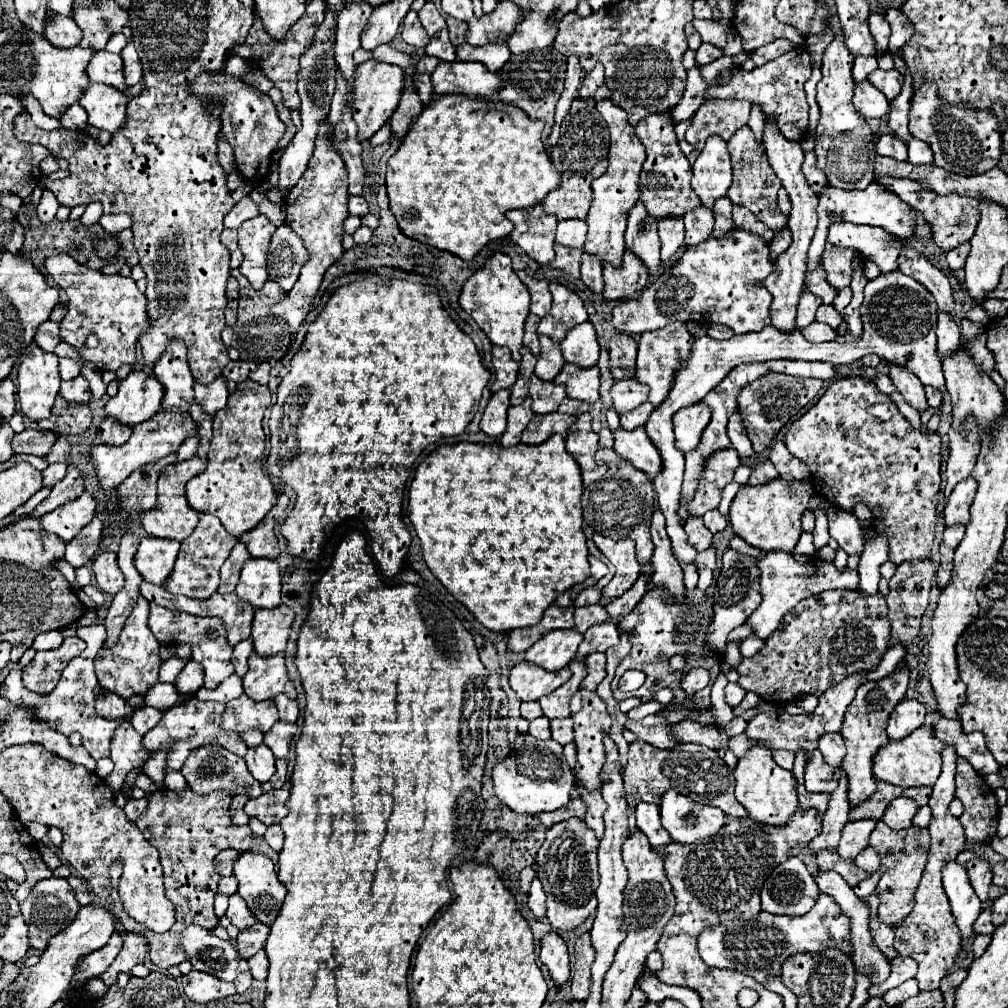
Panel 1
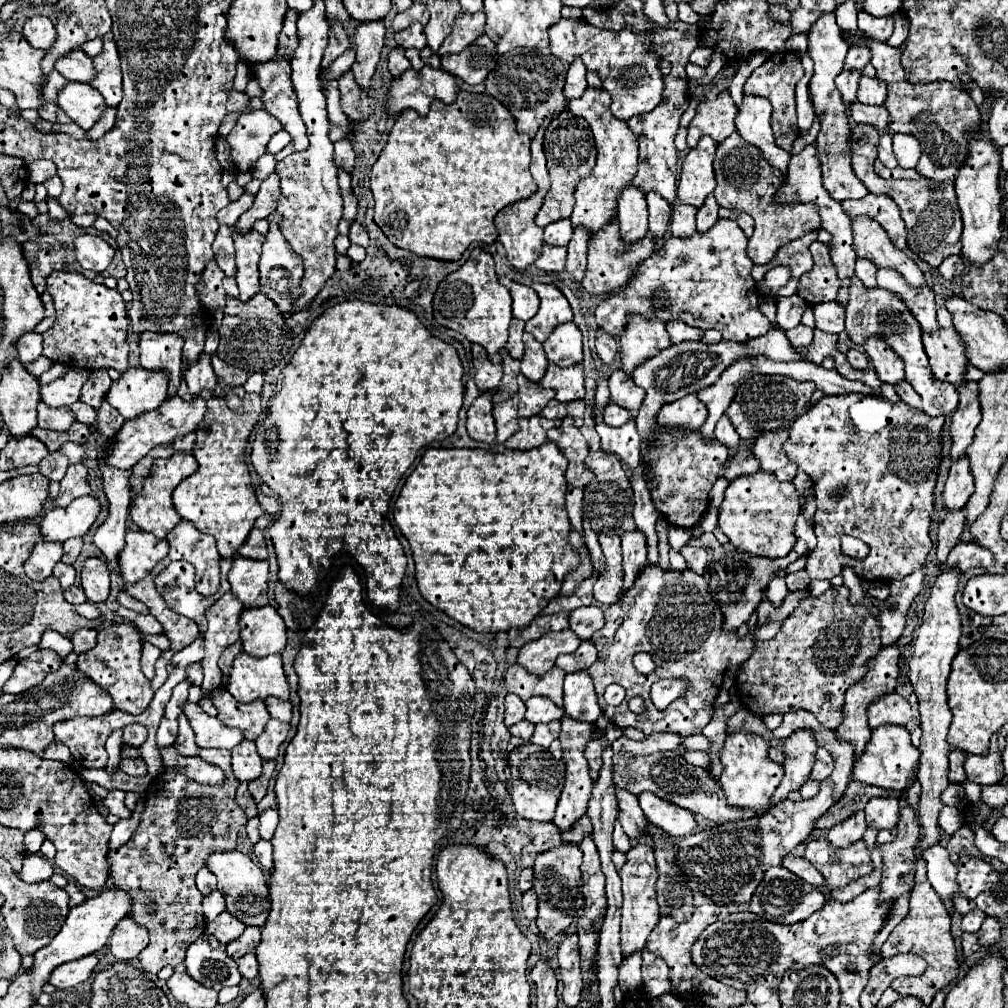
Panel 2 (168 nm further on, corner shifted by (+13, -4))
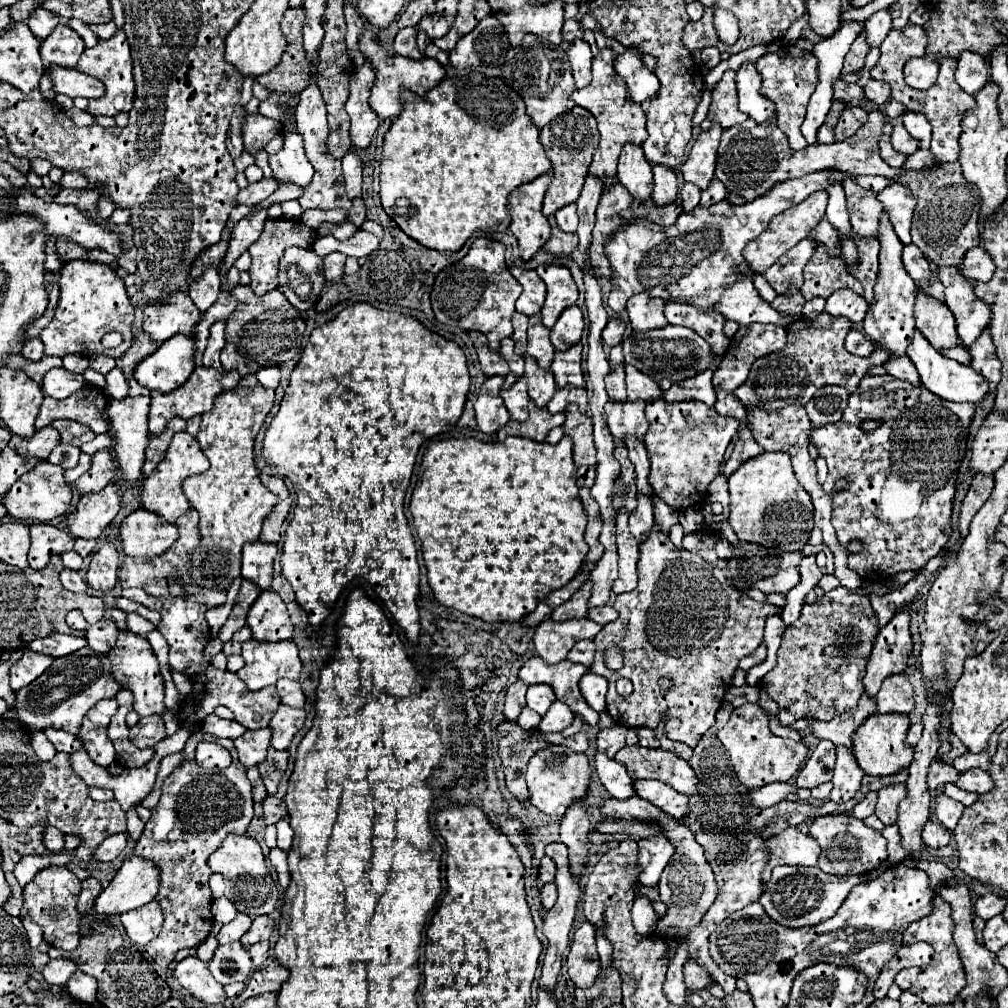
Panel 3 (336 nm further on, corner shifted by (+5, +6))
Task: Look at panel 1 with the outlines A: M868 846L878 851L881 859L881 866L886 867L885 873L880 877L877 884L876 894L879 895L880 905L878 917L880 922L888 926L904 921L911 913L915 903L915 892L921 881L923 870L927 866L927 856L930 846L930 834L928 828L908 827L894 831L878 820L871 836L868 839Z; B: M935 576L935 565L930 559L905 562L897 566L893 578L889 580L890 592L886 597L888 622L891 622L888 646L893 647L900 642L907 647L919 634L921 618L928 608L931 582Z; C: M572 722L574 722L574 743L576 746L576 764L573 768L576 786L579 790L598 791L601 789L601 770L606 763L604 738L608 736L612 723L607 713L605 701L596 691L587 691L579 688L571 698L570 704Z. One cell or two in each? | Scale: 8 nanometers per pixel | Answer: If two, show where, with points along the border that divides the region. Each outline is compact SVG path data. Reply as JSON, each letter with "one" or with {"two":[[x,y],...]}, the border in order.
{"A":"one","B":"one","C":"one"}

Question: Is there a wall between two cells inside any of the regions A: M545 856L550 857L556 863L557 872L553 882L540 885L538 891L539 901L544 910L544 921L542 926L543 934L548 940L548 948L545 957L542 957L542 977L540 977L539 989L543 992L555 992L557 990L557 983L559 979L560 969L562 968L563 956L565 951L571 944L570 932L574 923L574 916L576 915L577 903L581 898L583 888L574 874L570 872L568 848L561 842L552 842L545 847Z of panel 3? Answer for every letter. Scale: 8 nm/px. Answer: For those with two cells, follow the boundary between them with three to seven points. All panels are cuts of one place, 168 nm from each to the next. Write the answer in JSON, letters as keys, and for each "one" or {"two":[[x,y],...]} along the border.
{"A":{"two":[[553,881],[556,886],[556,900],[545,912]]}}

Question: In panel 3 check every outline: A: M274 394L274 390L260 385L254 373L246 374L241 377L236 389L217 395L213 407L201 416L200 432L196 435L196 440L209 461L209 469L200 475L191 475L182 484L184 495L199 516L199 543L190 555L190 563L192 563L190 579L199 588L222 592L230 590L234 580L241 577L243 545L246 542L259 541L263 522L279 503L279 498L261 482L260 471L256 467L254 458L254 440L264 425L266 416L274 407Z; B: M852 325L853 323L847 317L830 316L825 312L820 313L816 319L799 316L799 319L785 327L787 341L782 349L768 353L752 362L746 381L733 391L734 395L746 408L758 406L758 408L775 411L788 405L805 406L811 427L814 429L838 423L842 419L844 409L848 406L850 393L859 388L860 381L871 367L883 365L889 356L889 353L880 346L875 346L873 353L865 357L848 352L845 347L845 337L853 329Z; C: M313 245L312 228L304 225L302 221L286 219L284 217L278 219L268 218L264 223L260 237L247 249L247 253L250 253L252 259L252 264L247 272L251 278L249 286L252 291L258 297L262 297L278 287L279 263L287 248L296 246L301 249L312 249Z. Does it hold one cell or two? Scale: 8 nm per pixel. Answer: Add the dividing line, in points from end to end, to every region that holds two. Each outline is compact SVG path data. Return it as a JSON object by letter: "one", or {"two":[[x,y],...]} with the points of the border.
{"A":"one","B":{"two":[[849,393],[838,384],[825,384],[813,393],[805,403],[805,406]]},"C":"one"}

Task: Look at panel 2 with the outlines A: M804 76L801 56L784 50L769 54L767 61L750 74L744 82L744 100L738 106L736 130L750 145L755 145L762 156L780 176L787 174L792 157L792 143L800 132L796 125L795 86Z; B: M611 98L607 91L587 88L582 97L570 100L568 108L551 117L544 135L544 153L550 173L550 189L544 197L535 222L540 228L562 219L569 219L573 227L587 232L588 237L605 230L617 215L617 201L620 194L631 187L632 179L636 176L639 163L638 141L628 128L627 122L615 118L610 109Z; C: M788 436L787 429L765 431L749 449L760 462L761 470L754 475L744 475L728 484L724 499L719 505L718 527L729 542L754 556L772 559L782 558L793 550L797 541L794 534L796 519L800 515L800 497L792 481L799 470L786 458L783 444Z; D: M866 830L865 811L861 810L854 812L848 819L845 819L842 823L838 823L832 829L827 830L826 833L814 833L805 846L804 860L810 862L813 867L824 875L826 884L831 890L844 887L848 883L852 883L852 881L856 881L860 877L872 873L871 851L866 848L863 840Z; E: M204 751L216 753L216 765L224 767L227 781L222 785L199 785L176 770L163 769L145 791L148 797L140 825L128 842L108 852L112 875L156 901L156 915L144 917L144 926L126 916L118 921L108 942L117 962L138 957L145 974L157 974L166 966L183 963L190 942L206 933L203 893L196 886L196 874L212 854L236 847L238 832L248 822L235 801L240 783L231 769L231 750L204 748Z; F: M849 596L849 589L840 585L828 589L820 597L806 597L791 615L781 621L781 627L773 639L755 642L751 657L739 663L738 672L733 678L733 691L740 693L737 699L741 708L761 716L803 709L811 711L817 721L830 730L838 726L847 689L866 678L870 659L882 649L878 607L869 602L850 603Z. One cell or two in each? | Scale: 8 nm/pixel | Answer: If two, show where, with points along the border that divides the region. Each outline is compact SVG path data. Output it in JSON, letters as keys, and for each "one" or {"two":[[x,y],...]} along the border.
{"A":{"two":[[745,95],[762,96],[769,102],[770,128],[775,142],[790,152]]},"B":{"two":[[567,109],[586,121],[596,151],[593,168],[575,187],[574,203],[569,217]]},"C":{"two":[[761,470],[772,473],[779,480],[791,482]]},"D":{"two":[[826,833],[826,839],[833,846],[840,848],[862,840]]},"E":{"two":[[142,926],[147,931],[148,941],[137,954],[138,956]]},"F":"one"}

